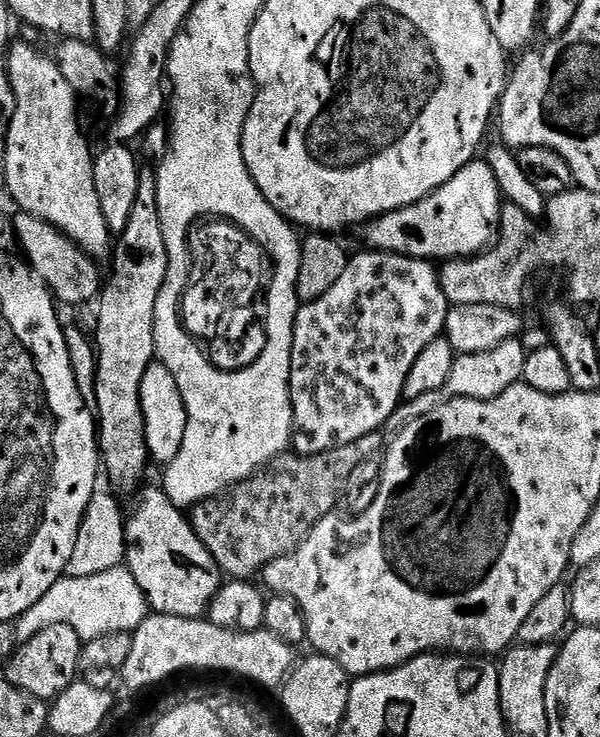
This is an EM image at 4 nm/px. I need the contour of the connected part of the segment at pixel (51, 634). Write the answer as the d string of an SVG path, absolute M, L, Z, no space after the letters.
M57 622L43 625L40 632L34 634L34 638L23 641L12 653L3 669L3 679L9 680L15 688L34 698L51 702L63 694L71 684L77 683L81 647L80 636L71 623Z

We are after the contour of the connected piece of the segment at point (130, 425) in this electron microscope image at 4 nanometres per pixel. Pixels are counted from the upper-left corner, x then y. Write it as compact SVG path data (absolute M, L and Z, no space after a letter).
M141 167L138 178L138 194L134 197L134 207L130 210L130 222L126 222L126 230L118 233L118 239L110 253L111 260L112 277L109 280L107 277L98 297L100 313L96 316L96 336L94 332L96 350L94 412L98 417L98 443L102 468L106 476L108 472L108 480L113 484L111 487L135 493L141 487L140 479L143 478L148 464L150 465L148 447L146 446L146 430L142 418L140 387L142 386L142 374L146 374L146 366L150 366L156 360L154 306L158 300L161 286L165 284L168 270L168 252L162 238L162 220L158 218L158 182L156 181L155 167Z

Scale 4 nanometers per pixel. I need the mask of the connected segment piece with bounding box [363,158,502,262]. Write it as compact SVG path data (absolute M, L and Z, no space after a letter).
M473 158L469 164L462 166L450 182L446 182L438 190L434 190L425 198L414 202L397 212L387 212L384 216L377 216L363 229L364 240L369 249L377 252L395 252L398 256L412 256L415 260L429 262L443 262L458 260L469 256L478 256L493 243L500 226L502 211L502 197L500 187L494 178L494 170L483 159Z

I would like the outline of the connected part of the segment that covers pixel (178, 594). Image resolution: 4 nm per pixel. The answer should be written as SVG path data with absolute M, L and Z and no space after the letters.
M163 487L146 488L139 493L136 509L126 516L126 566L130 574L134 574L134 582L138 582L153 613L187 620L203 617L220 589L220 567L214 562L210 550L202 546L191 519L177 504L170 502Z

